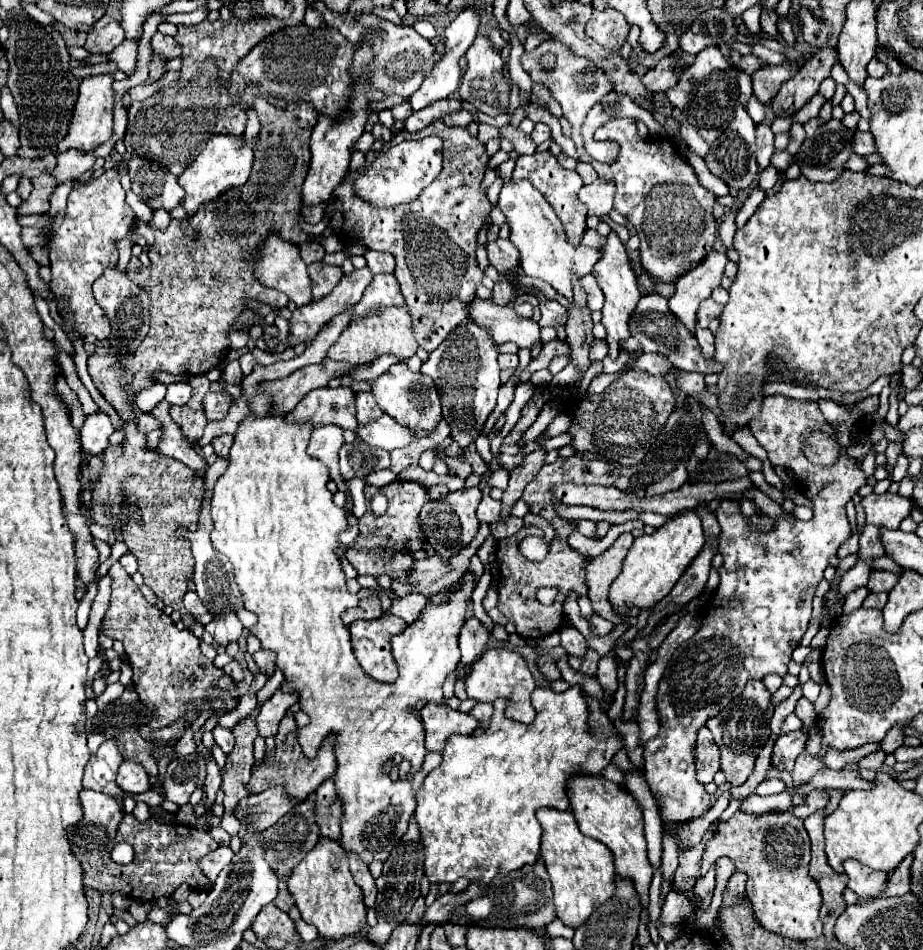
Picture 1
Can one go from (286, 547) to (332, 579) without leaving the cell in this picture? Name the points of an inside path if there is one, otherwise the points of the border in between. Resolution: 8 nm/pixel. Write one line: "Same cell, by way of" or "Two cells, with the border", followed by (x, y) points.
Same cell, by way of (304, 587)

